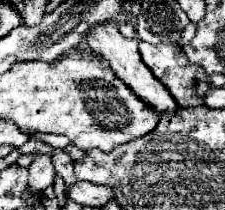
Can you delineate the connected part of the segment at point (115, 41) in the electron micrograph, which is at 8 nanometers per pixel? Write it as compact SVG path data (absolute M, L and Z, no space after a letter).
M102 24L102 28L94 28L94 32L90 32L90 36L86 38L86 42L88 42L88 46L98 54L98 56L102 56L108 64L110 64L110 68L112 68L112 72L146 104L146 106L150 106L156 114L176 114L178 112L178 104L176 104L176 100L170 96L170 92L166 92L166 88L164 88L164 84L158 80L158 78L154 78L154 74L150 74L150 70L146 68L146 64L142 62L142 56L140 56L140 52L138 52L138 40L128 40L128 38L124 38L120 32L118 32L118 26L116 24Z

